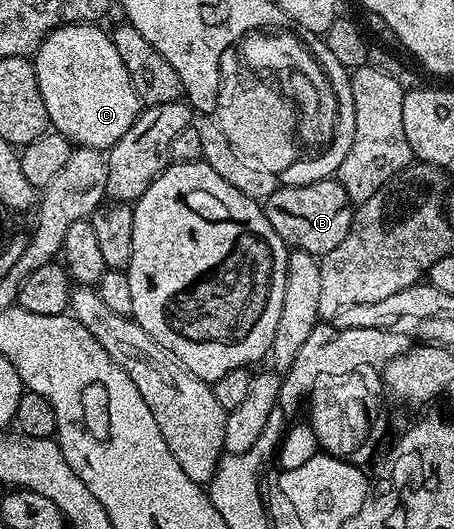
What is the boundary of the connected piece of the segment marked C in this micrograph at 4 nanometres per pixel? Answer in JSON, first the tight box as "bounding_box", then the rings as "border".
{"bounding_box":[32,23,143,150],"border":[[[96,23],[92,24],[64,24],[63,27],[57,28],[51,34],[47,34],[47,38],[37,47],[35,55],[32,57],[35,66],[35,74],[39,78],[39,94],[43,94],[43,106],[47,106],[47,114],[52,131],[60,132],[61,135],[69,139],[69,143],[74,146],[83,148],[95,148],[100,150],[108,150],[114,144],[119,142],[119,138],[123,138],[123,134],[127,134],[127,130],[131,130],[131,126],[137,121],[137,116],[143,111],[143,101],[137,96],[135,86],[131,86],[131,78],[127,74],[127,66],[123,66],[123,58],[119,58],[119,50],[115,50],[112,35],[108,31],[97,28]]]}

